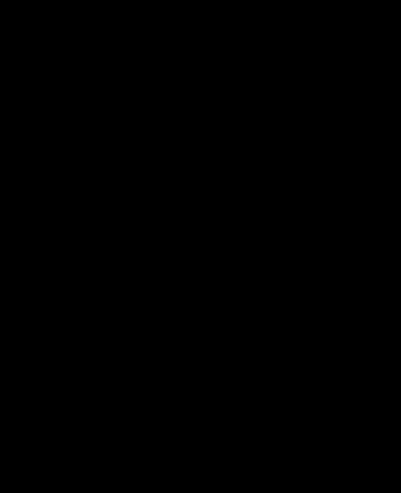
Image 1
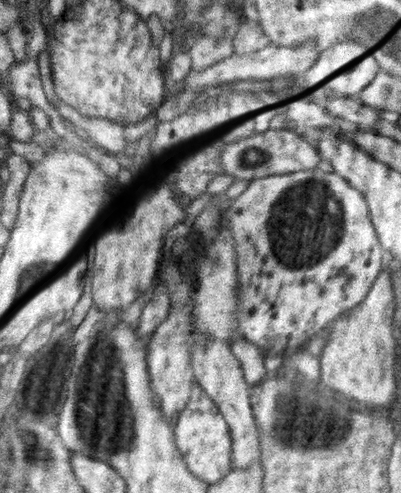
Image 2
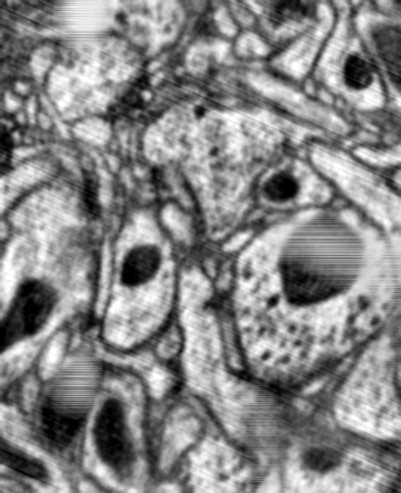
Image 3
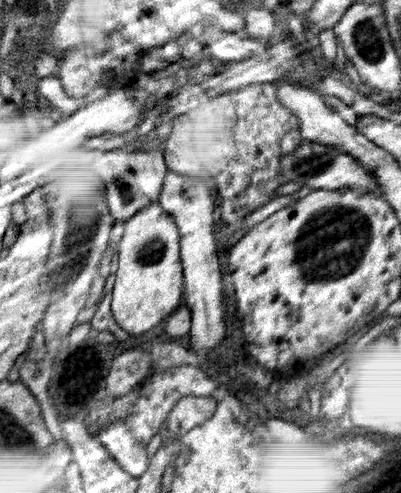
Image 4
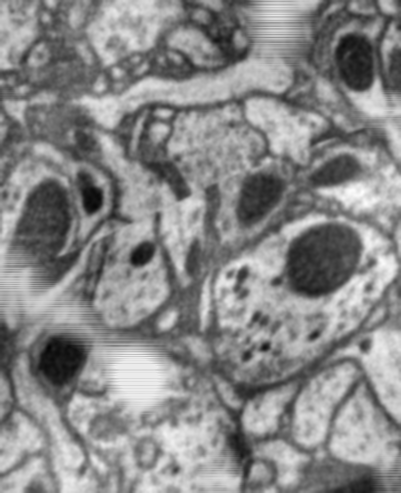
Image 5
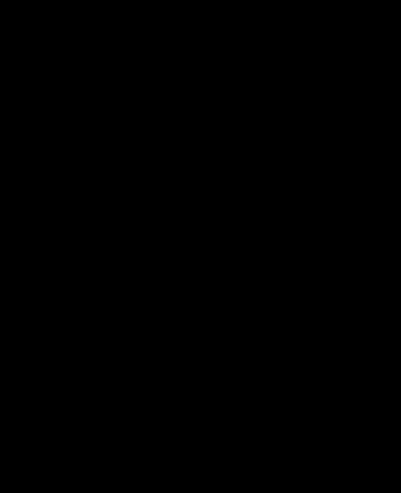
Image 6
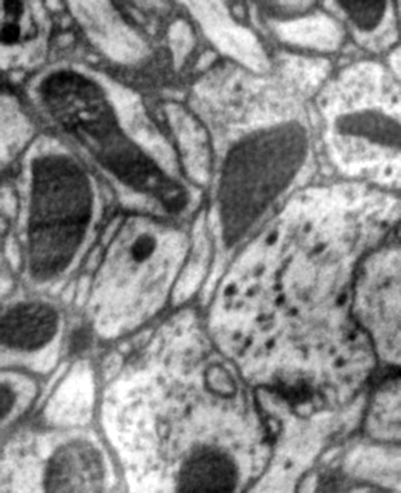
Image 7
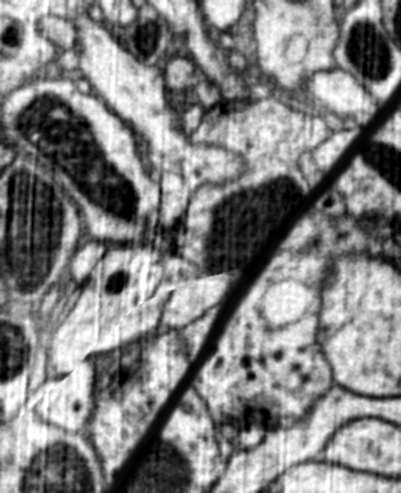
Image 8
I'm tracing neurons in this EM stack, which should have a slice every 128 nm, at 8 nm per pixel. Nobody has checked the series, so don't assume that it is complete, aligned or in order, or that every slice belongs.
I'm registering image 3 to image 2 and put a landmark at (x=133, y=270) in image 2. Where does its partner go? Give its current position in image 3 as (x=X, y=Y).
(x=151, y=311)

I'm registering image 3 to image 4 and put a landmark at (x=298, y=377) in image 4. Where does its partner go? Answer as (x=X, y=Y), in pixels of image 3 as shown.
(x=287, y=397)

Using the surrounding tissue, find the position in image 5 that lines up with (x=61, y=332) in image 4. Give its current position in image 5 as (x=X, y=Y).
(x=44, y=321)

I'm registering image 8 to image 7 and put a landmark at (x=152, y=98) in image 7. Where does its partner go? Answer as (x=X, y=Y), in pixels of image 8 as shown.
(x=145, y=136)

